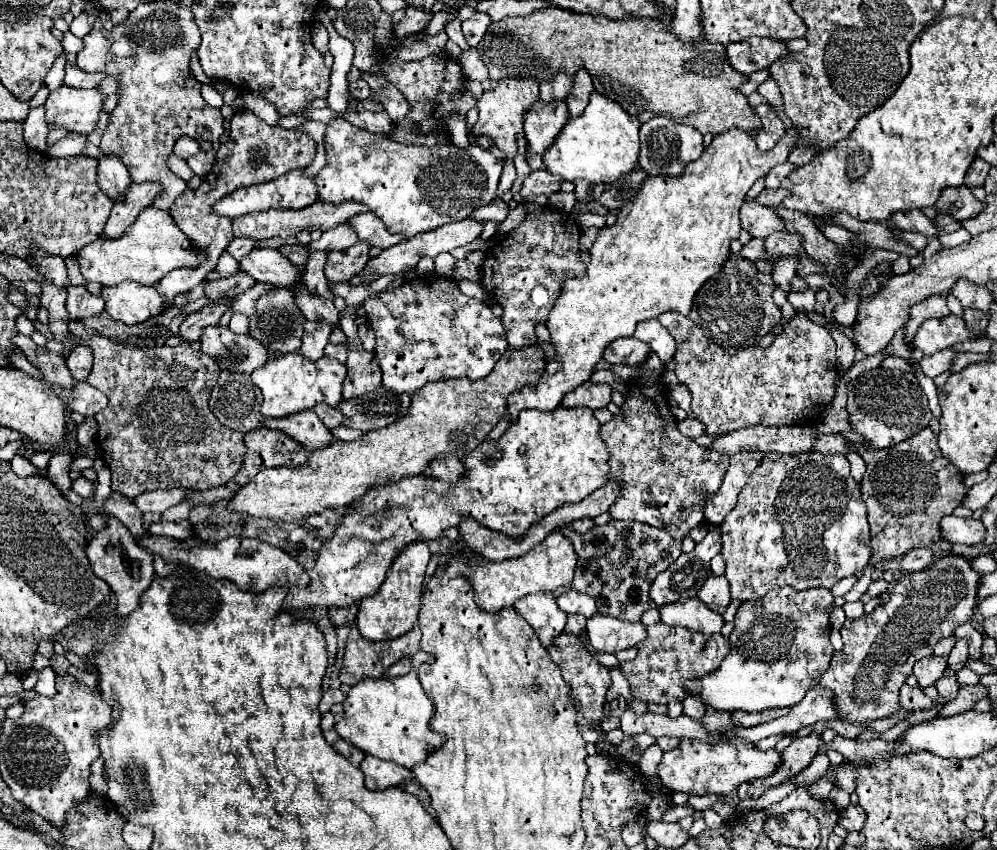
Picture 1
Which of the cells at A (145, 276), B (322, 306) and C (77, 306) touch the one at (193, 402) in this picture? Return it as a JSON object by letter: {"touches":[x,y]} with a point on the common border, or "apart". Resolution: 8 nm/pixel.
{"A":"apart","B":"apart","C":{"touches":[74,318]}}

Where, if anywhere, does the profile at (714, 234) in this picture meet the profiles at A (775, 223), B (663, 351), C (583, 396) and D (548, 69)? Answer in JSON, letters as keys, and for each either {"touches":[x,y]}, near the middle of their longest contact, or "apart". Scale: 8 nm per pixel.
{"A":{"touches":[739,217]},"B":{"touches":[642,321]},"C":{"touches":[572,390]},"D":{"touches":[732,128]}}

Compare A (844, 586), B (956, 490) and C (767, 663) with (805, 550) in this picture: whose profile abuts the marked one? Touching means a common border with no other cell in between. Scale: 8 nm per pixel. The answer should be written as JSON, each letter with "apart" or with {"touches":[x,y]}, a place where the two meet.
{"A":{"touches":[844,578]},"B":{"touches":[867,521]},"C":{"touches":[790,587]}}

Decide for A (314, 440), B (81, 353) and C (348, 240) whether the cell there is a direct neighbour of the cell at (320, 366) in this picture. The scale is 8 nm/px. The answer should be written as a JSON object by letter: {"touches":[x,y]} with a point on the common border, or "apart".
{"A":{"touches":[288,415]},"B":"apart","C":"apart"}

